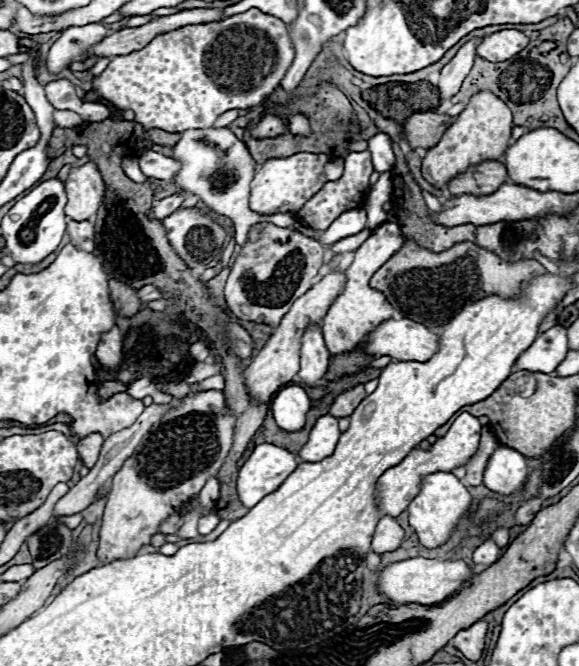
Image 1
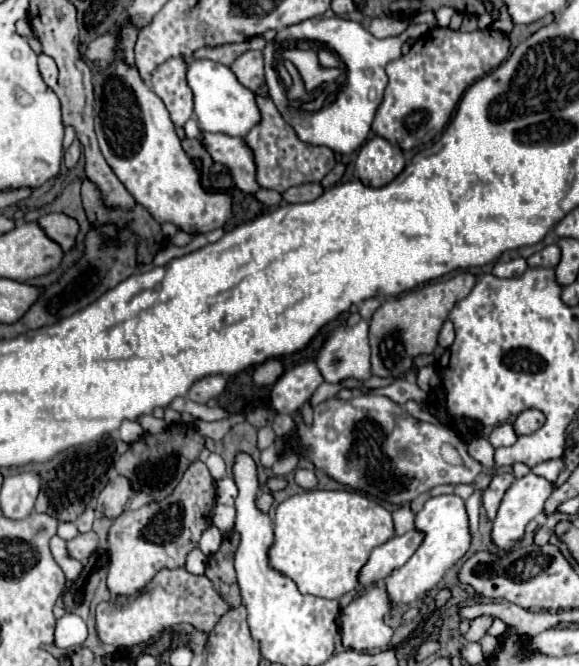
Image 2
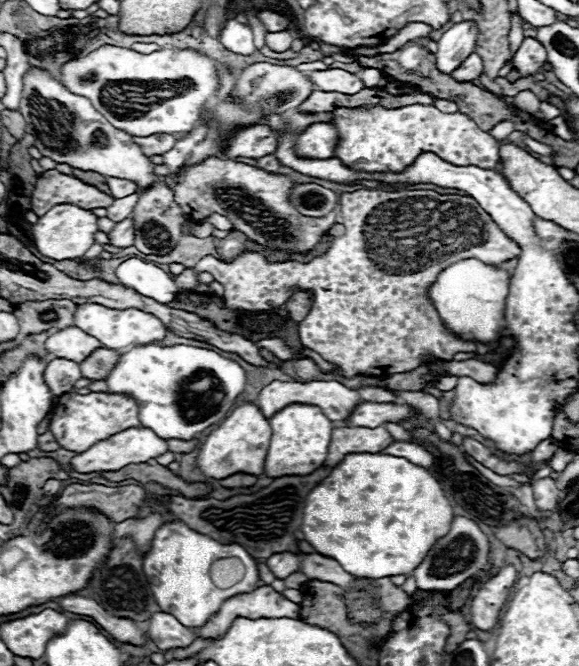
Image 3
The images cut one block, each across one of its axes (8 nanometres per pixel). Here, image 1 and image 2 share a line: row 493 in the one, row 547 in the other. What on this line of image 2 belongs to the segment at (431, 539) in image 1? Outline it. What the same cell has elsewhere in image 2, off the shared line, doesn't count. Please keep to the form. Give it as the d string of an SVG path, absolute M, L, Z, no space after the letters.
M456 494L428 498L424 508L416 514L416 528L426 534L424 542L404 566L392 570L392 574L384 580L390 604L412 604L420 600L442 580L446 570L454 566L470 548L470 532L468 532L468 516L464 500L458 498Z

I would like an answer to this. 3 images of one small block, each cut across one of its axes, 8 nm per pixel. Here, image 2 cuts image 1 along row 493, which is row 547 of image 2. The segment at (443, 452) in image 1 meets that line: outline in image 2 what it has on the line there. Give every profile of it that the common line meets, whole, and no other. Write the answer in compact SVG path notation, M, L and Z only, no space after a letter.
M414 528L402 536L392 536L386 544L372 550L370 560L360 570L360 586L370 586L382 582L394 568L400 568L408 562L414 550L422 544L422 530Z

